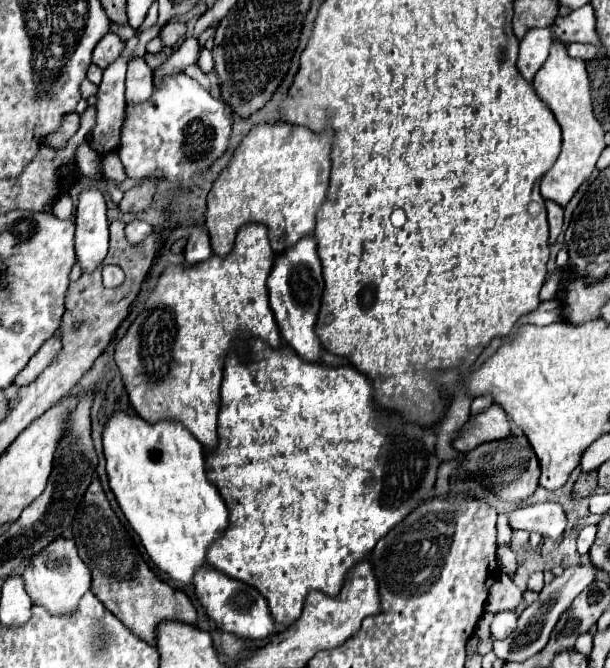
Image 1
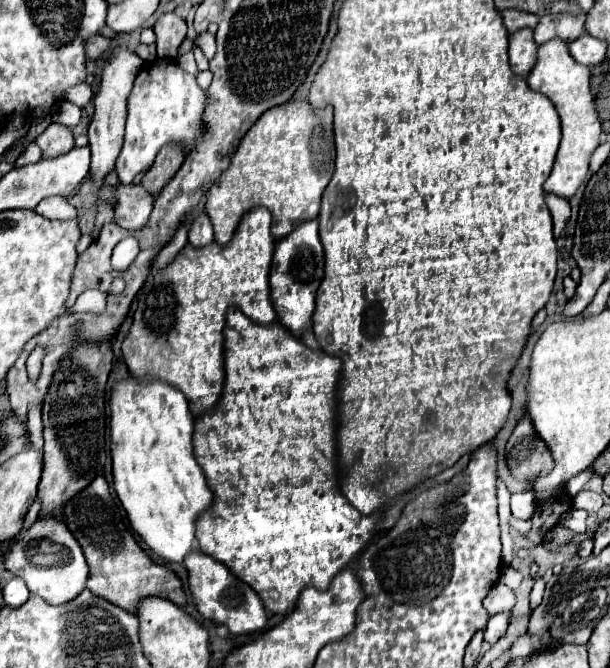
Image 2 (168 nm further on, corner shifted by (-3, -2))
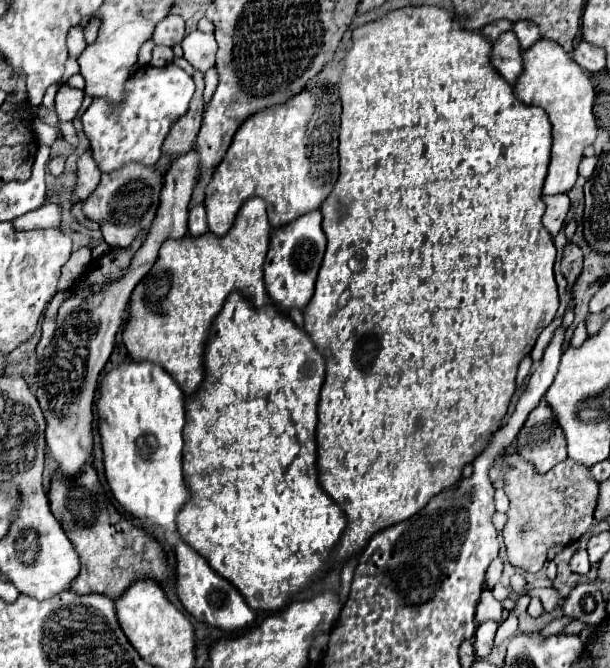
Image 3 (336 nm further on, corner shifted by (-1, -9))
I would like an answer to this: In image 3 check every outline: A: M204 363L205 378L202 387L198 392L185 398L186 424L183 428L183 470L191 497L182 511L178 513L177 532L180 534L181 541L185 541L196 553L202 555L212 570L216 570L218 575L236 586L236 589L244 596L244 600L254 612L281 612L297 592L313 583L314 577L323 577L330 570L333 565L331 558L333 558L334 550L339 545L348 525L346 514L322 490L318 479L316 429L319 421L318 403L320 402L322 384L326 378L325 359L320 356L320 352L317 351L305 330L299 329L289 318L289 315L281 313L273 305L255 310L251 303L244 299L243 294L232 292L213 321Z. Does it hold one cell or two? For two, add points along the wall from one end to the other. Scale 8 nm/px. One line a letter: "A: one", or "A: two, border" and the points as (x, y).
A: one

